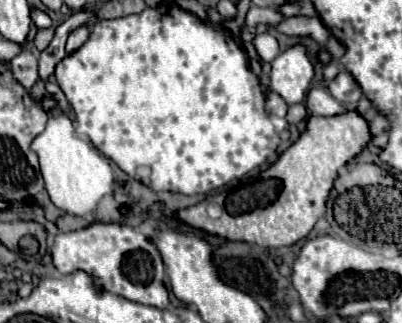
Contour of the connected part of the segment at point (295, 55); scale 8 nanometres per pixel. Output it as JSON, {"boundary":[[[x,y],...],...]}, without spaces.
{"boundary":[[[297,43],[281,51],[271,63],[271,91],[281,95],[287,105],[305,103],[315,67],[307,45]]]}

